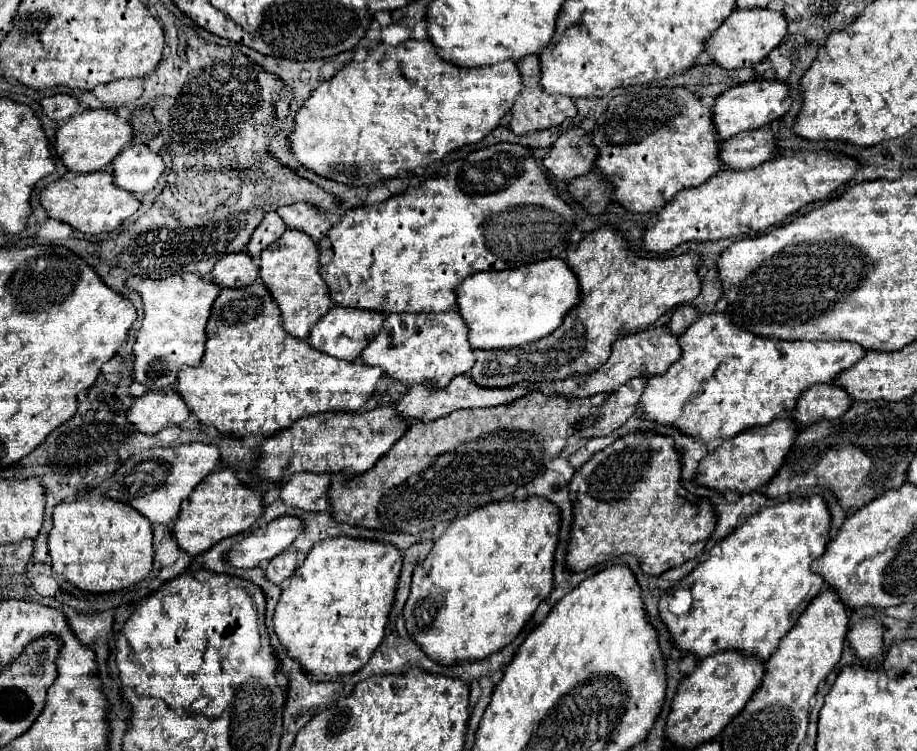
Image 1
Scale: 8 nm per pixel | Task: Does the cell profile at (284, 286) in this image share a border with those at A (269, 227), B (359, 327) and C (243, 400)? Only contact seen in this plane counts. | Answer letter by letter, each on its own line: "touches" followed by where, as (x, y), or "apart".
A: touches (271, 242)
B: touches (317, 319)
C: touches (279, 312)

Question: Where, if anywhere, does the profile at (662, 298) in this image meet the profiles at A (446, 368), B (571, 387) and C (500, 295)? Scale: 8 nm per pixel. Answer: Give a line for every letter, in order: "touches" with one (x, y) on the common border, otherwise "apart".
A: touches (474, 361)
B: touches (602, 365)
C: touches (559, 322)

